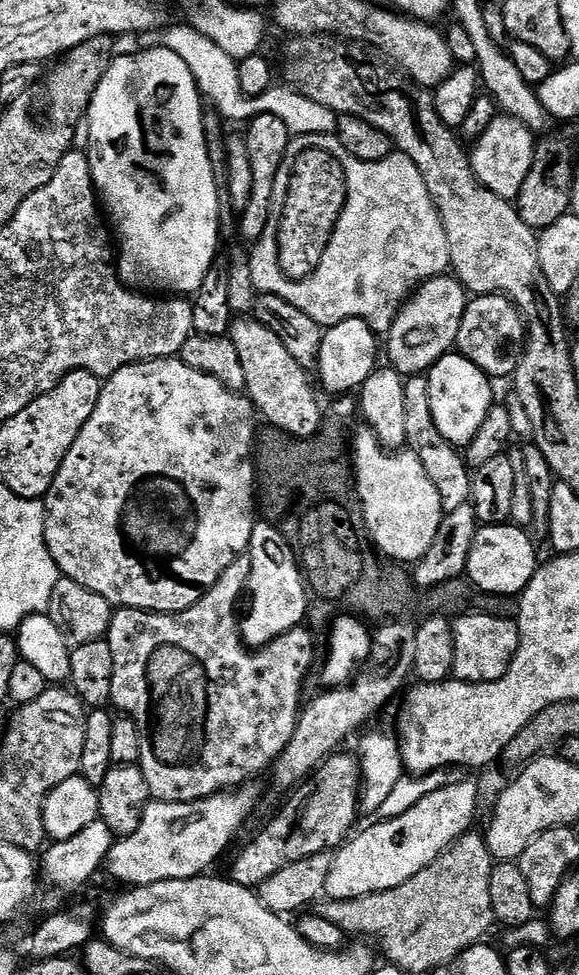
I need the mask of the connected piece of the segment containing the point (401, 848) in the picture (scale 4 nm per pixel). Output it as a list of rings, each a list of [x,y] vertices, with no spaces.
[[[429,791],[401,816],[358,832],[332,857],[330,874],[326,874],[322,889],[328,900],[353,900],[394,890],[394,886],[410,882],[414,874],[426,870],[430,862],[439,858],[444,852],[440,848],[440,796]]]

